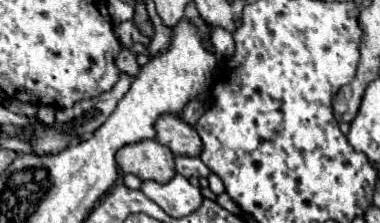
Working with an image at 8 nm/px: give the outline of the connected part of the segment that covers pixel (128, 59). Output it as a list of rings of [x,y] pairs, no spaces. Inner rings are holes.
[[[122,50],[116,58],[116,66],[120,72],[126,72],[126,74],[138,74],[138,64],[136,64],[136,54],[132,54],[130,50]]]

